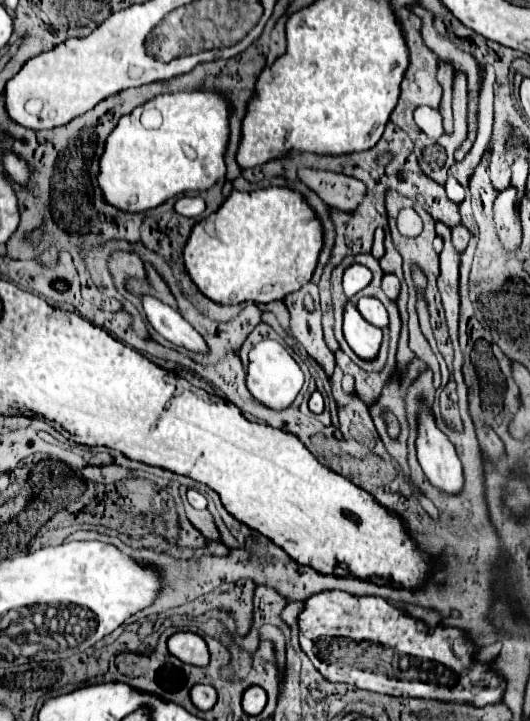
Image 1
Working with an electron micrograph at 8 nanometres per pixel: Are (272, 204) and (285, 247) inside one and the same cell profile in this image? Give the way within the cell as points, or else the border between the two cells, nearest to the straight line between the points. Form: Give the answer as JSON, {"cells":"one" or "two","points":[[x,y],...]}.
{"cells":"one","points":[[268,227]]}

